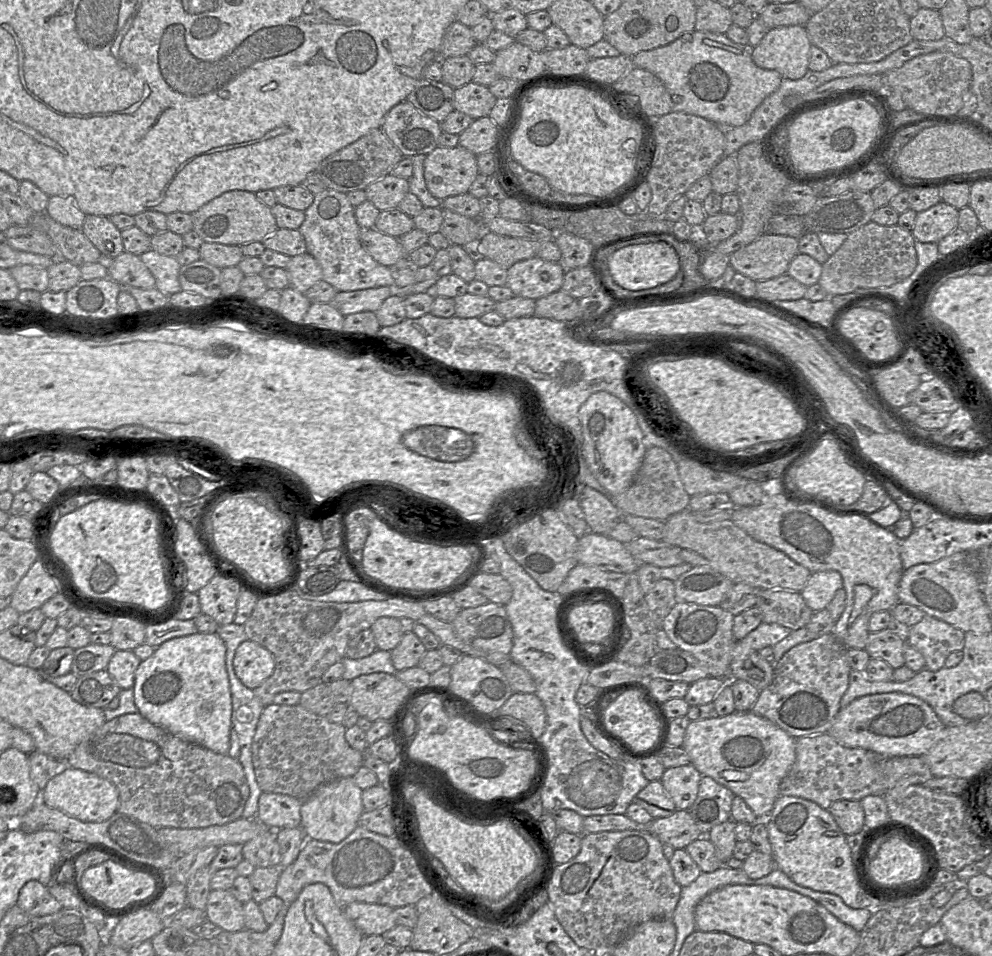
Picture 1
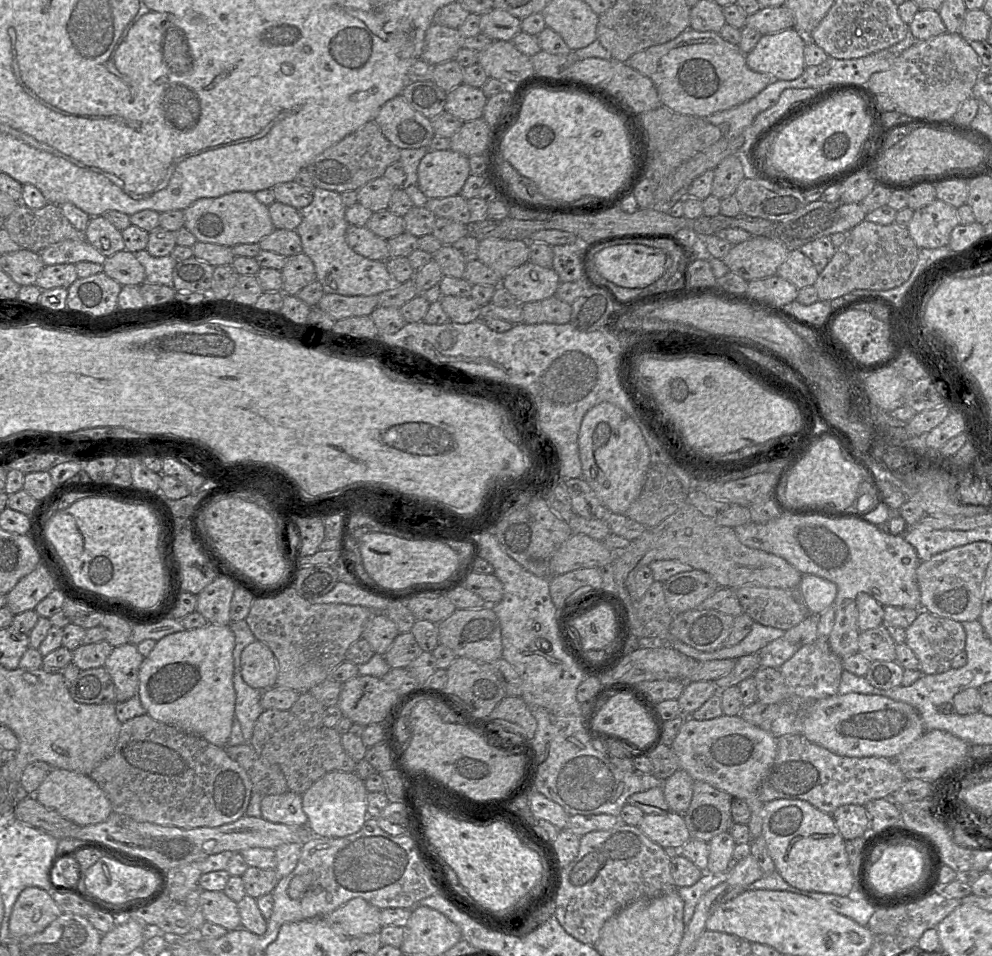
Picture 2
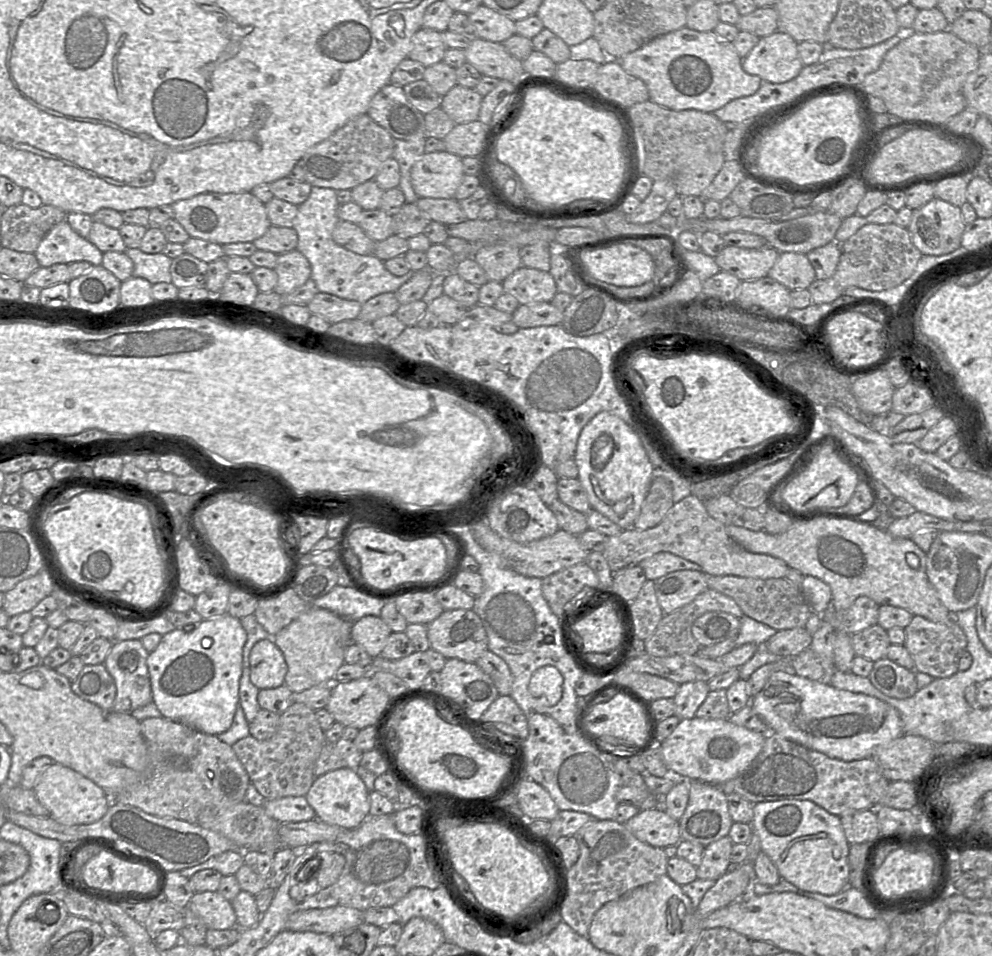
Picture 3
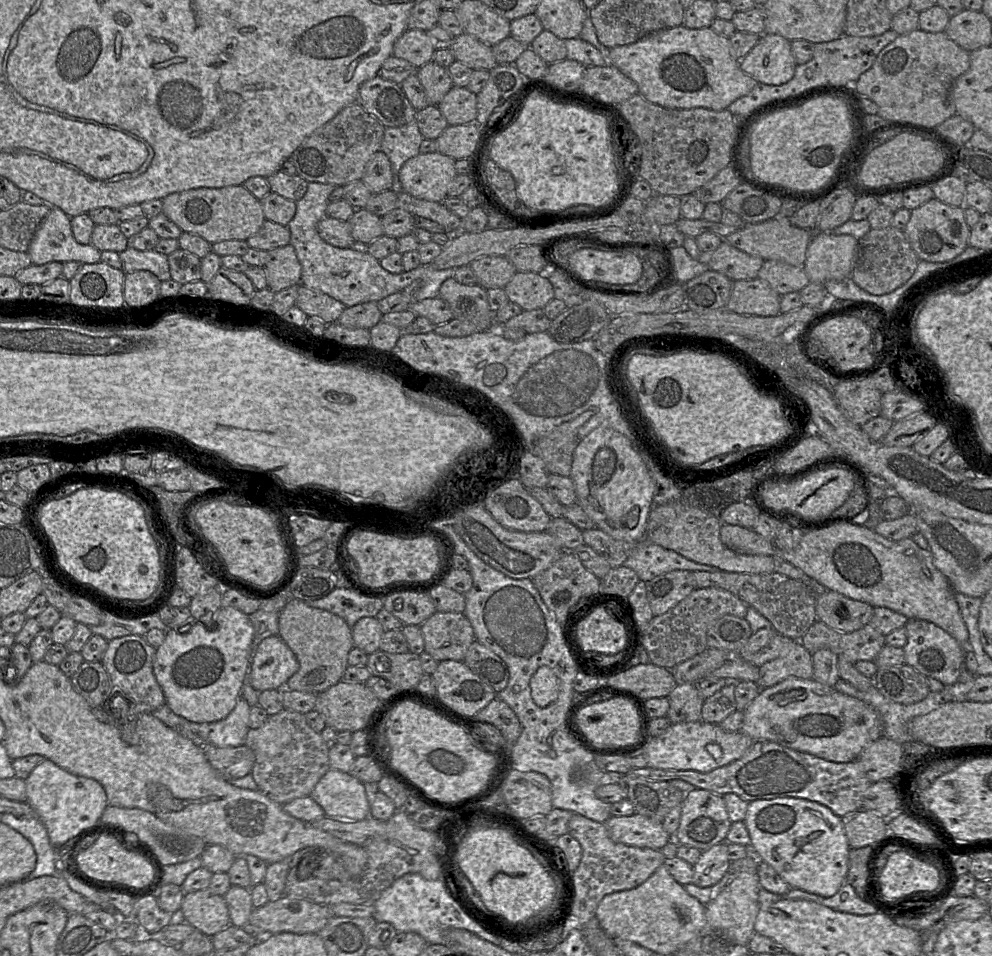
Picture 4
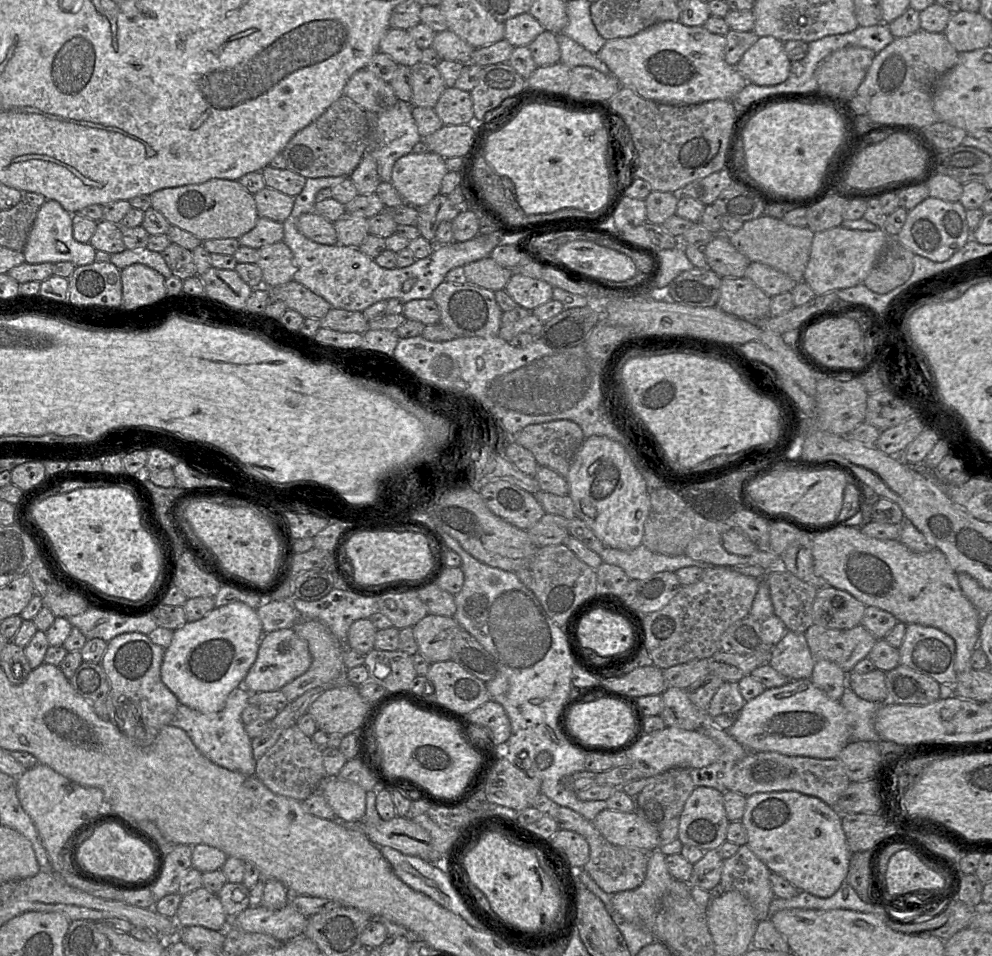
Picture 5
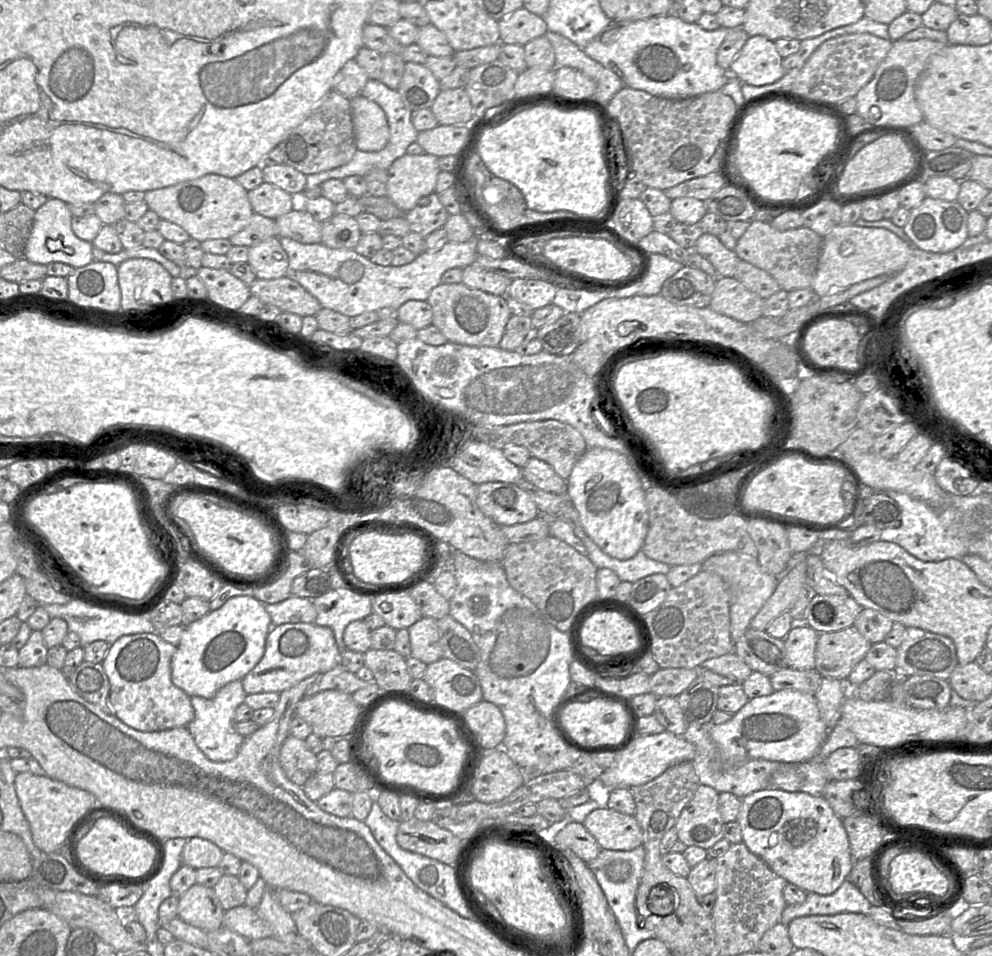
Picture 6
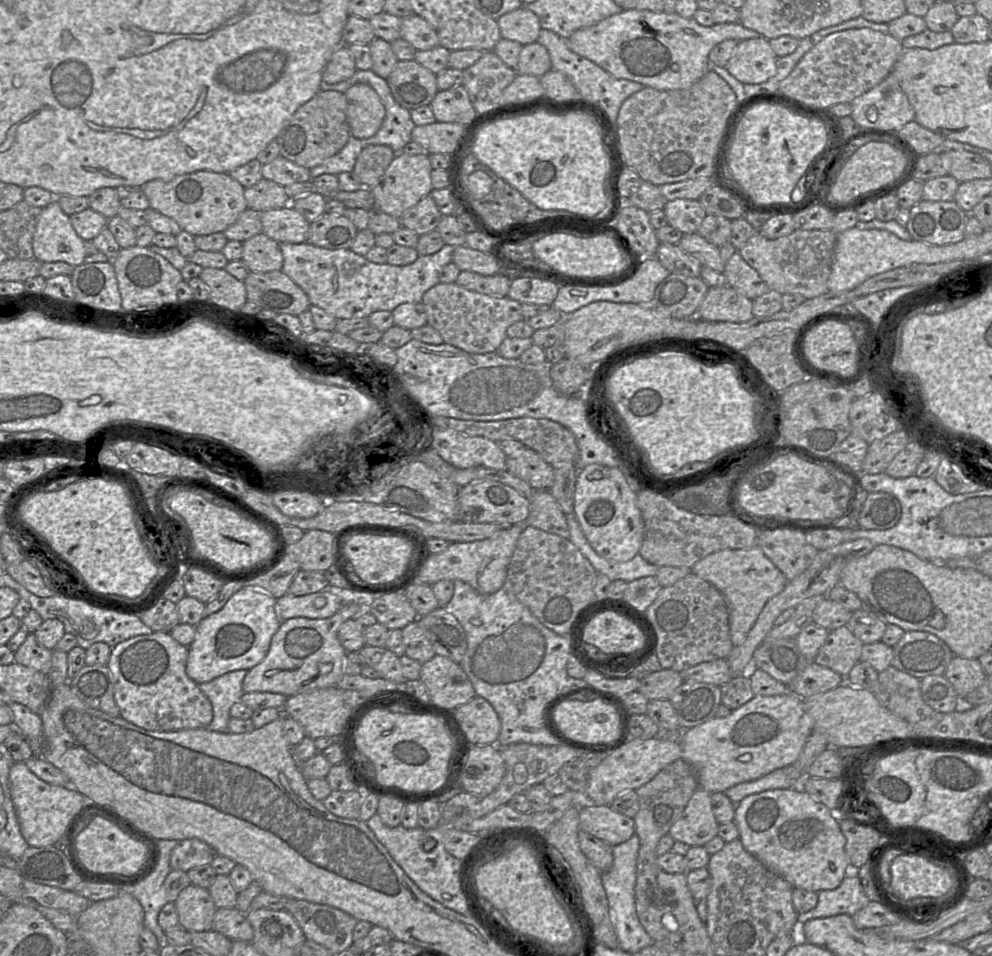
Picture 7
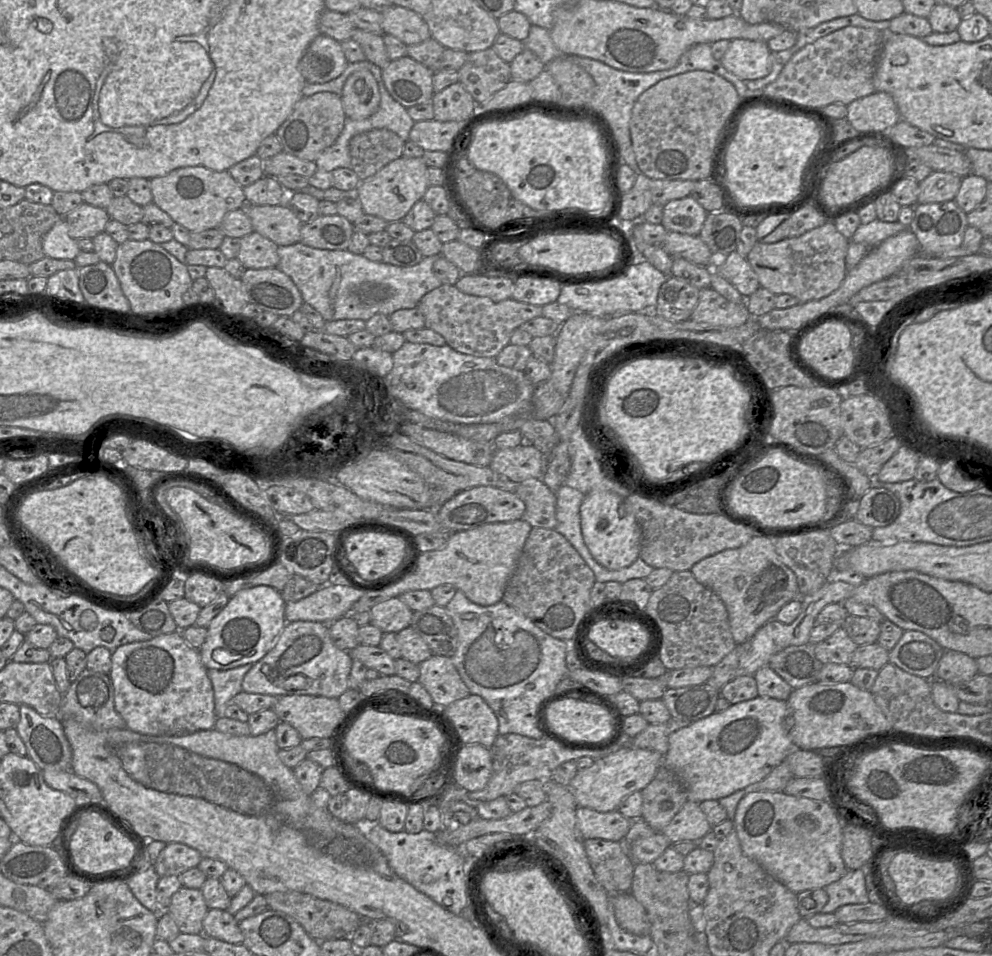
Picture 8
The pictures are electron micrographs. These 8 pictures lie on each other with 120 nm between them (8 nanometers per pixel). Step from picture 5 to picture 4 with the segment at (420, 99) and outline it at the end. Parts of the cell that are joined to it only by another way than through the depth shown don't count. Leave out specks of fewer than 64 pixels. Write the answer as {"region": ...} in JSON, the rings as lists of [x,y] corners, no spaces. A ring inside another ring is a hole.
{"region":[[[429,62],[417,69],[416,76],[425,89],[429,105],[437,105],[453,86],[448,68]]]}

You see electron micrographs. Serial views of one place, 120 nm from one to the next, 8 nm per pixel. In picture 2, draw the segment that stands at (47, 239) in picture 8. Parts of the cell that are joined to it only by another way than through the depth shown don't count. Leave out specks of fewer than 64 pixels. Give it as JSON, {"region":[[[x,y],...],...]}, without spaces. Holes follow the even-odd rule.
{"region":[[[64,240],[48,246],[40,252],[45,265],[78,264],[92,262],[103,265],[107,259],[95,247],[84,240]]]}

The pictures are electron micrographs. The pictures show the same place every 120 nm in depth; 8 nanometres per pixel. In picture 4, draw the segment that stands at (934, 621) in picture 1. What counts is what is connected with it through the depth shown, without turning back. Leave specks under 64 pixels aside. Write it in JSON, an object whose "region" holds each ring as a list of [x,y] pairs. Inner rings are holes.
{"region":[[[909,619],[905,625],[907,643],[903,647],[905,663],[919,673],[939,680],[945,686],[957,682],[964,666],[965,650],[948,632],[932,622]]]}

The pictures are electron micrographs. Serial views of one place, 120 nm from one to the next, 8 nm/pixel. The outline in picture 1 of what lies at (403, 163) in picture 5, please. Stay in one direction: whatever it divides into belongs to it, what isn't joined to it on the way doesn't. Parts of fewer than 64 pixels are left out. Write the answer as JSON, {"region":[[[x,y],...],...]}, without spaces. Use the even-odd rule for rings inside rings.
{"region":[[[459,145],[437,146],[425,157],[424,180],[427,189],[440,201],[468,193],[478,174],[477,156]]]}

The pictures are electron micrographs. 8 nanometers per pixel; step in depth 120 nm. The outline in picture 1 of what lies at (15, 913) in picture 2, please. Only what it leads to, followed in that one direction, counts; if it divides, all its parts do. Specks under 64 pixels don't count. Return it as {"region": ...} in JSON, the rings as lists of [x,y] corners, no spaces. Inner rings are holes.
{"region":[[[30,880],[22,887],[16,905],[32,916],[54,914],[63,908],[50,893],[49,886],[37,880]]]}

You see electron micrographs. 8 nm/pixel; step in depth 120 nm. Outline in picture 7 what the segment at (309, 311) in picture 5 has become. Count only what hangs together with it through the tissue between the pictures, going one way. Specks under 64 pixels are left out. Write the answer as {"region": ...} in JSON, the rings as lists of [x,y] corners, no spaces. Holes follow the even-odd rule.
{"region":[[[282,270],[250,272],[244,280],[247,299],[277,314],[298,316],[311,306],[307,294]]]}

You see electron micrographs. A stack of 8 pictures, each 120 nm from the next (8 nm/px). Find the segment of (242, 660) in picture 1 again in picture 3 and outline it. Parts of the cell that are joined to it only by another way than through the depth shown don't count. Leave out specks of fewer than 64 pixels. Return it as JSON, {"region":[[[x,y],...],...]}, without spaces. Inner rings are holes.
{"region":[[[272,637],[255,643],[250,651],[249,664],[251,682],[259,690],[284,684],[287,664]]]}

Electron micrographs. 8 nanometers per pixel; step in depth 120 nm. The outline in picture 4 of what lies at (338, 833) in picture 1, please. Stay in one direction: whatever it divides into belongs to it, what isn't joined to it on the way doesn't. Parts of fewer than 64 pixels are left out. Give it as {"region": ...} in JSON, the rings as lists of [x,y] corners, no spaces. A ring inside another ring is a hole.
{"region":[[[330,768],[316,784],[310,797],[332,819],[361,821],[370,816],[364,783],[350,773]]]}

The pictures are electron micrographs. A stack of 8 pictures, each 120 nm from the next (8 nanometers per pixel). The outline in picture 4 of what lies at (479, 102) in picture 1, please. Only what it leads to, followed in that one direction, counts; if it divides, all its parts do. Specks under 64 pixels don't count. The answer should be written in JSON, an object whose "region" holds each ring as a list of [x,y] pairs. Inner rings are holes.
{"region":[[[453,85],[436,106],[445,117],[448,125],[476,123],[476,94],[469,91],[466,87]]]}

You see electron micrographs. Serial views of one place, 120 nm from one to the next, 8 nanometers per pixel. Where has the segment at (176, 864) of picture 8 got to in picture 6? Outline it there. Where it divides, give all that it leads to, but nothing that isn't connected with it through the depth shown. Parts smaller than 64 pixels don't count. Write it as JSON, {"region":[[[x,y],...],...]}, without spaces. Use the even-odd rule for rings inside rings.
{"region":[[[201,838],[186,840],[181,853],[182,865],[194,870],[218,867],[224,852],[215,844]]]}

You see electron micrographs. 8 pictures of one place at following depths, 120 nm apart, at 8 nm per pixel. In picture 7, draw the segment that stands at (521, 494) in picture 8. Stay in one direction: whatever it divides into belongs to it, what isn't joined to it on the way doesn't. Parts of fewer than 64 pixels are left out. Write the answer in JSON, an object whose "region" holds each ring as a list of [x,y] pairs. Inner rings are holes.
{"region":[[[534,490],[530,499],[530,513],[526,525],[570,539],[566,515],[549,490]]]}

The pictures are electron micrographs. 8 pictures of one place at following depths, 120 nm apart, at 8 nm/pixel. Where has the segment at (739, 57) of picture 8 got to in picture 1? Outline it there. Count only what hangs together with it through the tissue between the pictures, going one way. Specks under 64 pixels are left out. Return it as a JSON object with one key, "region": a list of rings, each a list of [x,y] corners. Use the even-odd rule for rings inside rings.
{"region":[[[780,26],[769,29],[751,55],[758,67],[798,80],[809,70],[811,46],[805,26]]]}

